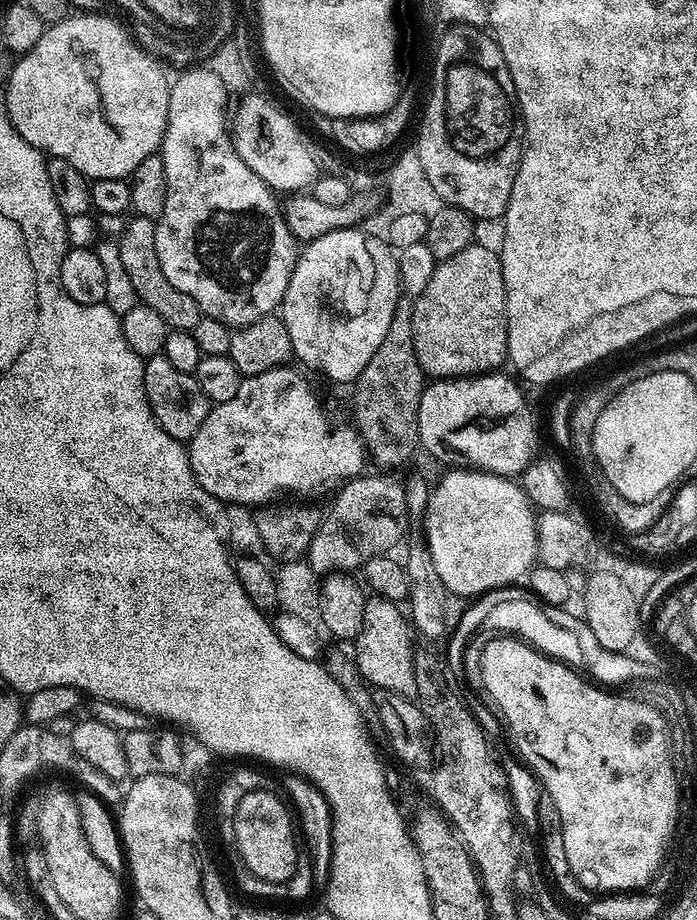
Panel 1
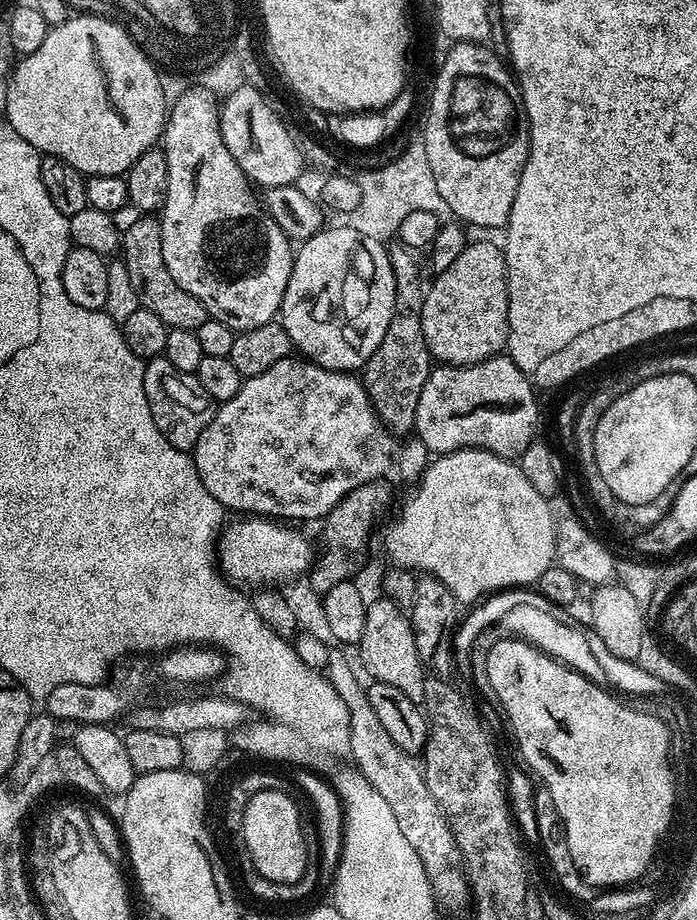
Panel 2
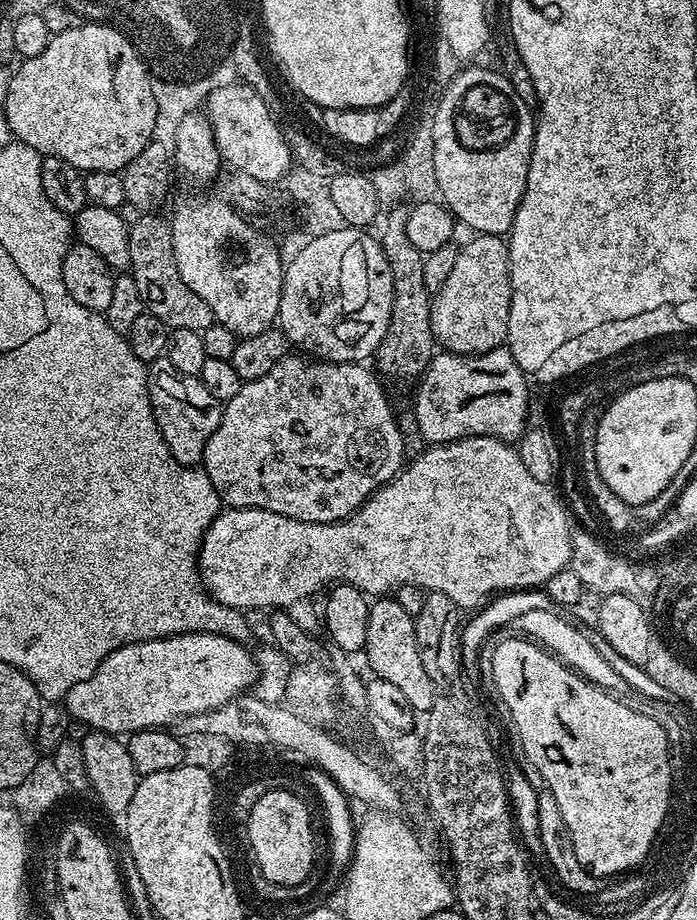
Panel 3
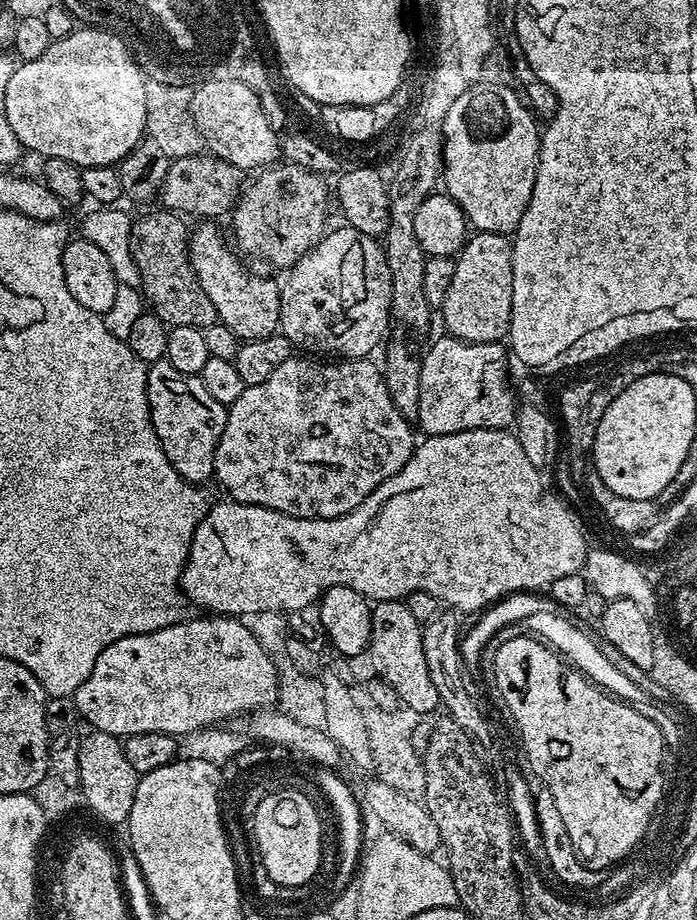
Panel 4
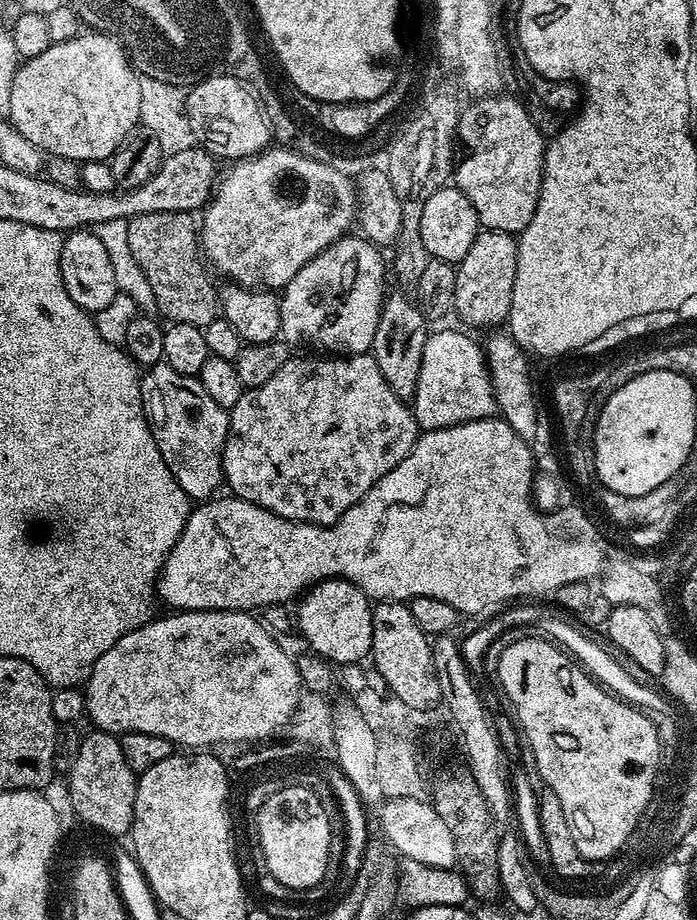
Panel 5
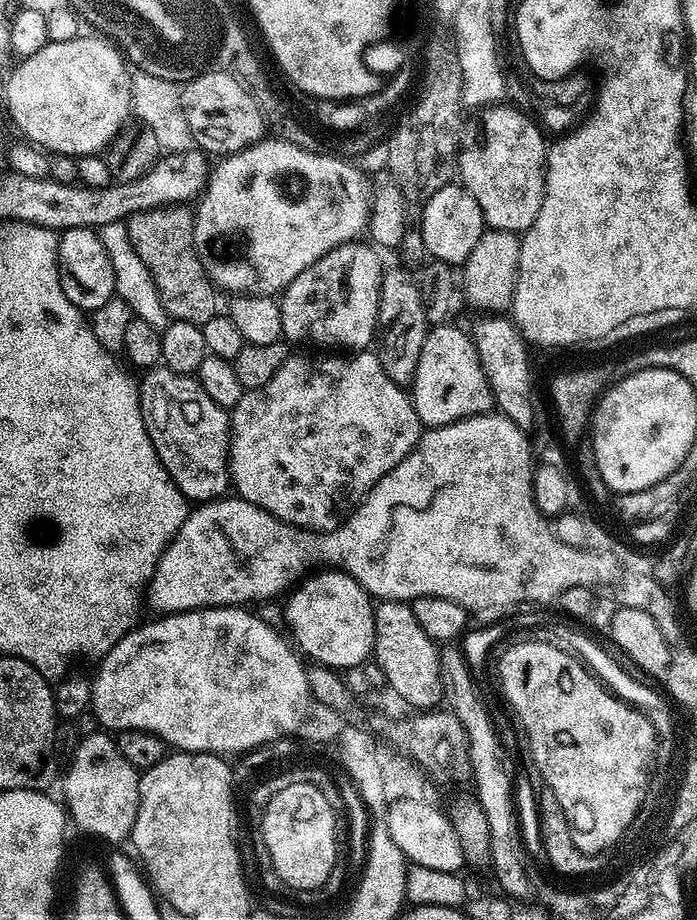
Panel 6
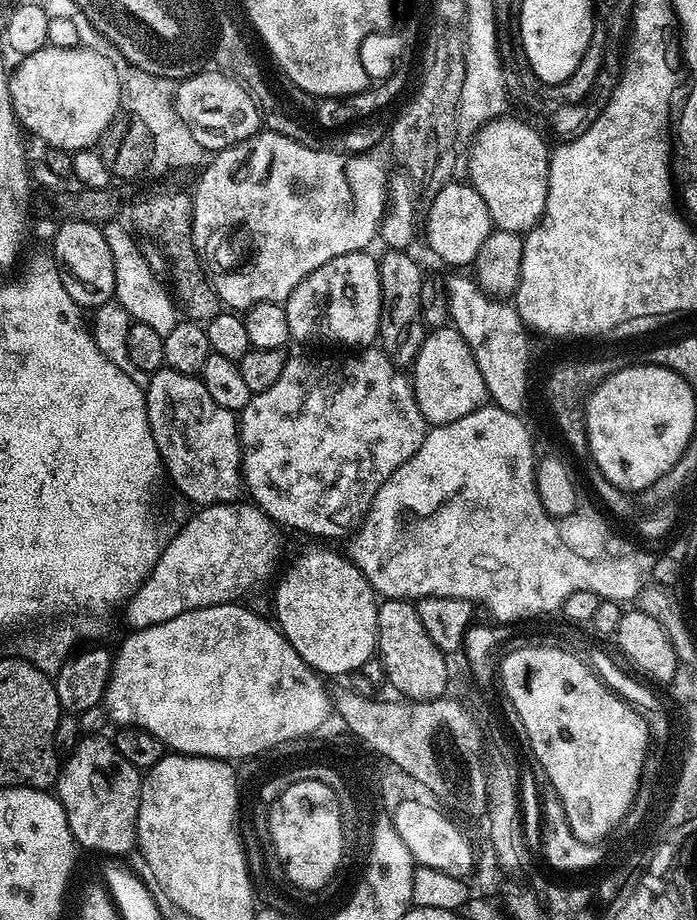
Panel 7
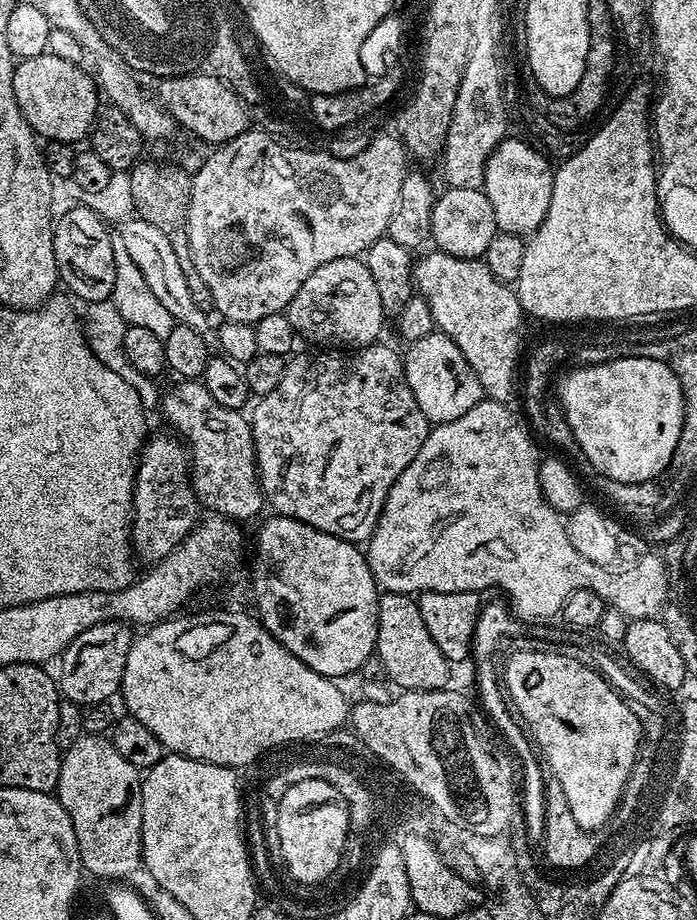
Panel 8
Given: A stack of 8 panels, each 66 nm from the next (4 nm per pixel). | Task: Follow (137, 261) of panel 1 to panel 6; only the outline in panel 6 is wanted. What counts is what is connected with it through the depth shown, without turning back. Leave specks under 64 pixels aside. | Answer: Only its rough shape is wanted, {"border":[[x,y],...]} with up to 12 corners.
{"border":[[191,207],[126,221],[172,320],[203,326],[218,289],[196,252]]}

